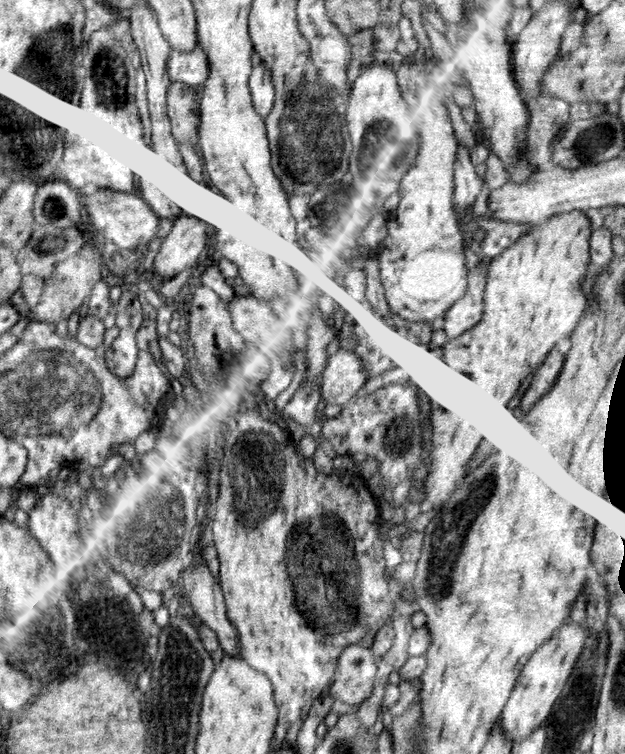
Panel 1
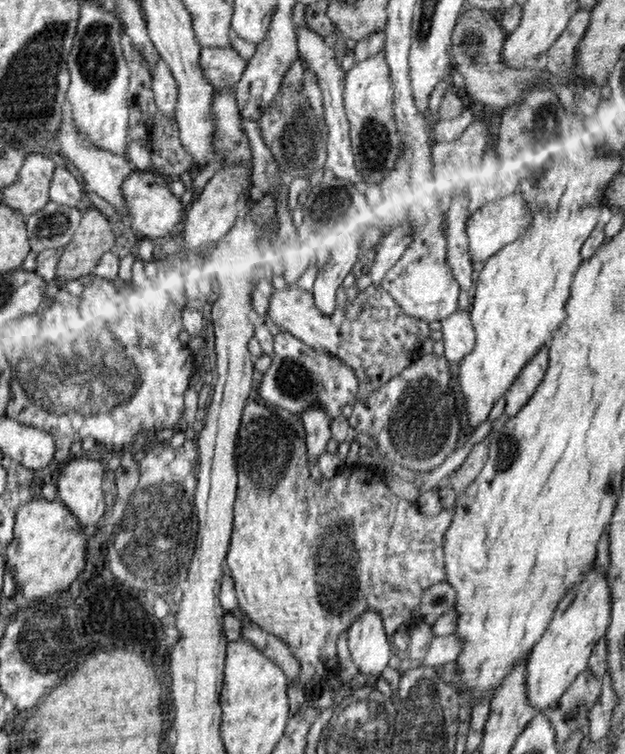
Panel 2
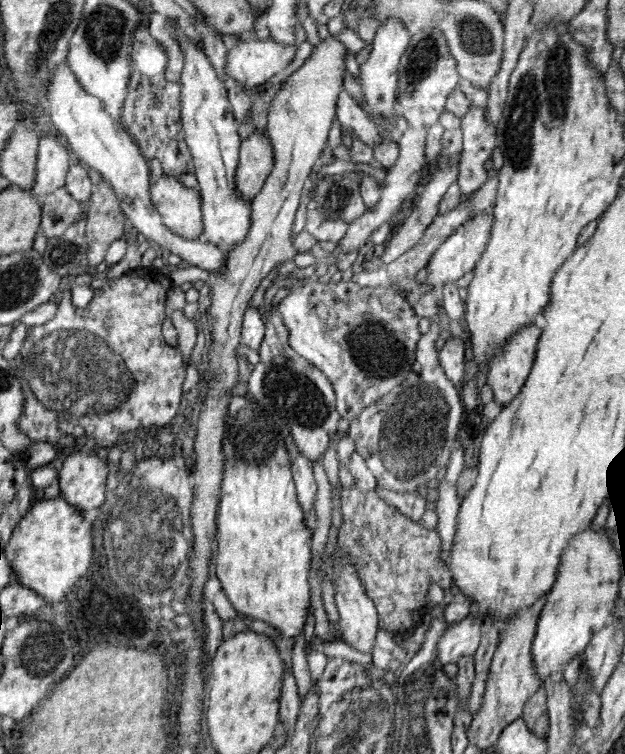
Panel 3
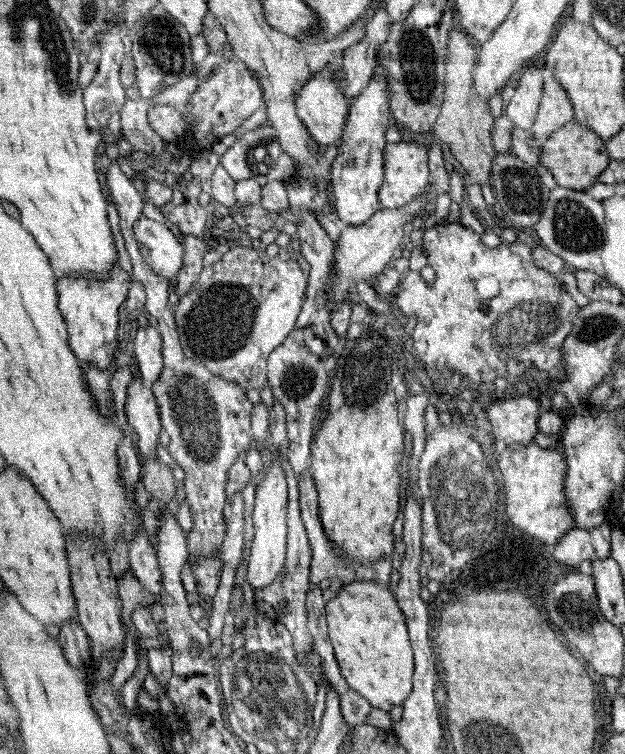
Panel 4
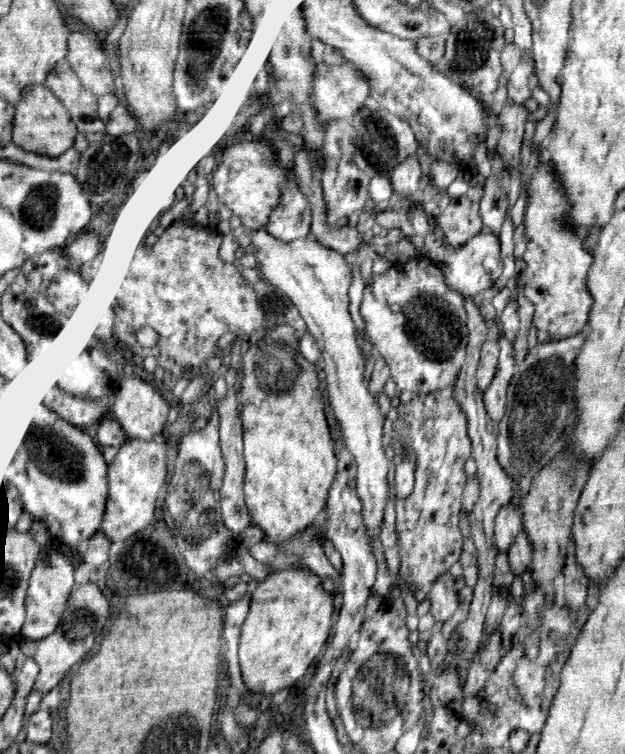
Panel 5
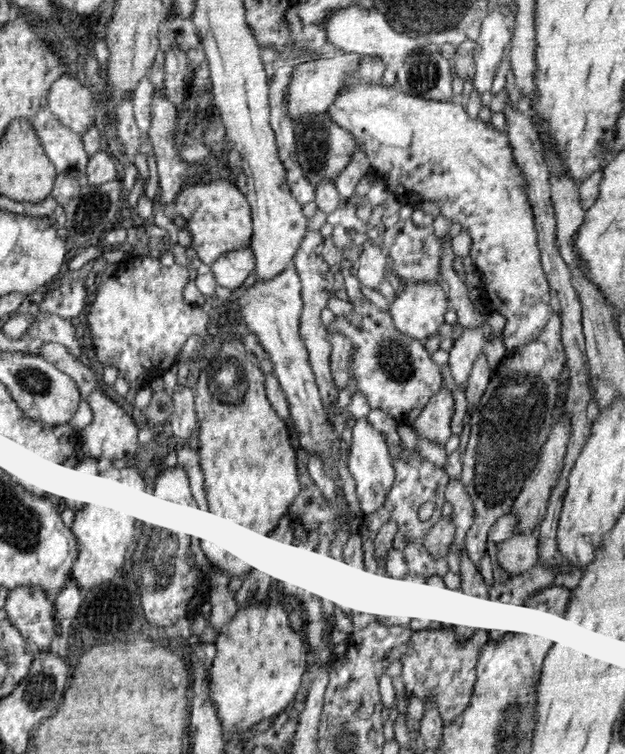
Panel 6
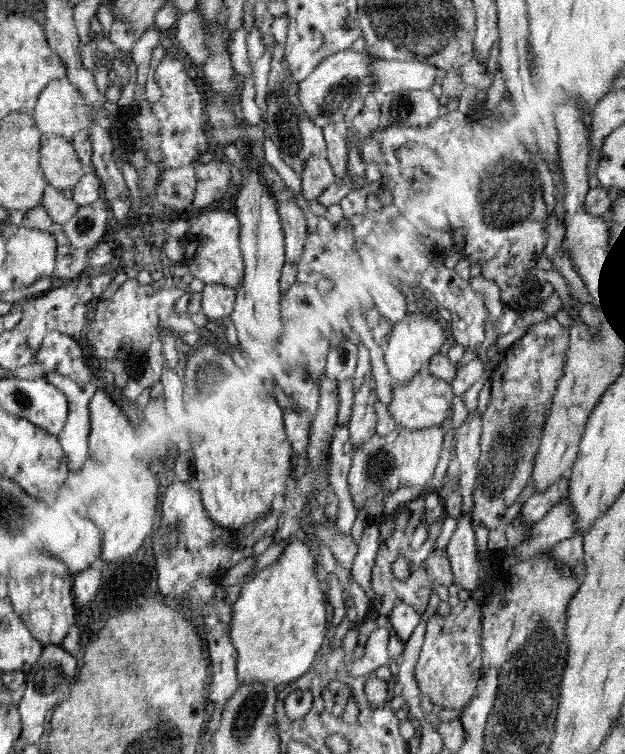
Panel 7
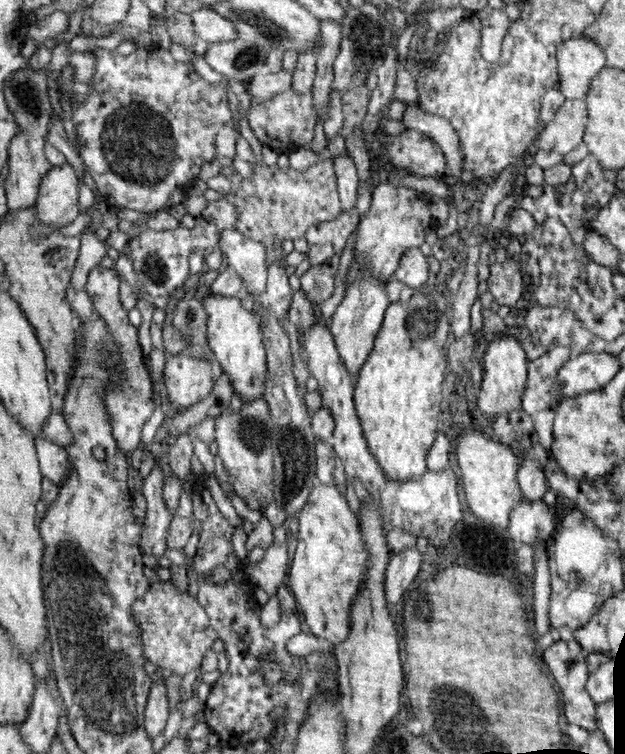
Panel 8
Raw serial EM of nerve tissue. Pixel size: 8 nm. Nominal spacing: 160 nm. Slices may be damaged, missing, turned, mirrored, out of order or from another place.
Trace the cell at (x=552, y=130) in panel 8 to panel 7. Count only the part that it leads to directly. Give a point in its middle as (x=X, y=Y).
(x=62, y=166)

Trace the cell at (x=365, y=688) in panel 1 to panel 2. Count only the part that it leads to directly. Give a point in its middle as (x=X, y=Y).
(x=367, y=639)

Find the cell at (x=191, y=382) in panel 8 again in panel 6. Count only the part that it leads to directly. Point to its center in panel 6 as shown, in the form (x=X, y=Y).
(x=395, y=373)

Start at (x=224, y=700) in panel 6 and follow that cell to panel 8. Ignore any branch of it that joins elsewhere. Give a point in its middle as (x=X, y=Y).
(x=325, y=572)

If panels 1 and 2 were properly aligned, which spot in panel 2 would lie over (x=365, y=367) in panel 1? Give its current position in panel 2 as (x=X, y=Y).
(x=374, y=360)

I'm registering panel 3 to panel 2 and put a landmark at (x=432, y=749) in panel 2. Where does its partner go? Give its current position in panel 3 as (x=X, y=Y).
(x=425, y=752)

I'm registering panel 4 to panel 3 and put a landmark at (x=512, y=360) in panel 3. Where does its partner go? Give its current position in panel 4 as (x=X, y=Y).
(x=88, y=338)

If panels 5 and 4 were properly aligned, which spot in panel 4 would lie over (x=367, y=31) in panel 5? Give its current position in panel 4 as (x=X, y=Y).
(x=276, y=32)

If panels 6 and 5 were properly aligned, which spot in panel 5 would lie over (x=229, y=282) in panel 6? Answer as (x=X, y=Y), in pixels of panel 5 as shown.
(x=275, y=258)

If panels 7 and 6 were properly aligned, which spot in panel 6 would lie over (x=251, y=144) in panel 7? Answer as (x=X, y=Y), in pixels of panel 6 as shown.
(x=262, y=127)

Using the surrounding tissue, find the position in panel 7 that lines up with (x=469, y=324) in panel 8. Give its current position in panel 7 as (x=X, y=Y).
(x=154, y=360)

